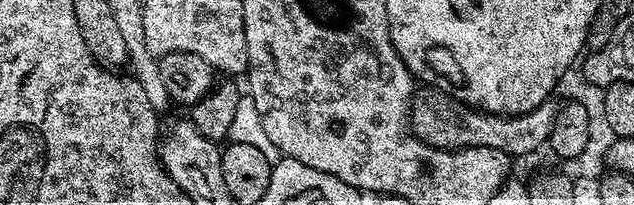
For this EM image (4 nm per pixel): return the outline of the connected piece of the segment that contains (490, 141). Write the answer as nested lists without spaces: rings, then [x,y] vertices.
[[[430,88],[416,89],[411,96],[411,109],[409,111],[409,129],[415,137],[424,142],[426,146],[436,146],[438,150],[468,150],[468,148],[497,148],[501,152],[512,156],[518,154],[531,154],[538,146],[548,145],[553,120],[557,116],[559,106],[554,101],[548,100],[541,103],[537,108],[533,108],[524,114],[513,114],[510,116],[500,116],[498,114],[484,114],[481,110],[468,109],[466,112],[462,105],[456,104],[446,94],[440,90]]]

